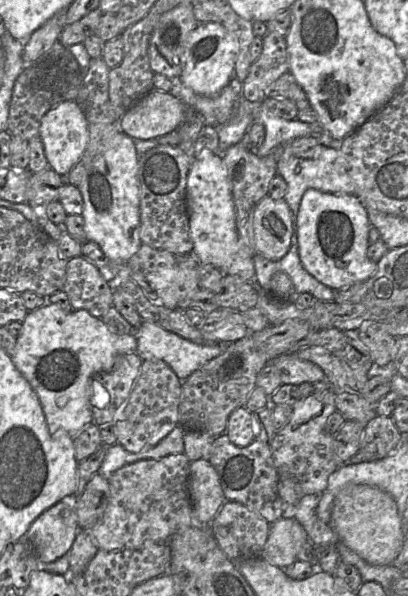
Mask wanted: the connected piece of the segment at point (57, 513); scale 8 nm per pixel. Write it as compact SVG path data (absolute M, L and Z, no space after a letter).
M79 496L64 498L37 517L26 538L32 544L40 564L67 554L80 530L75 501Z

